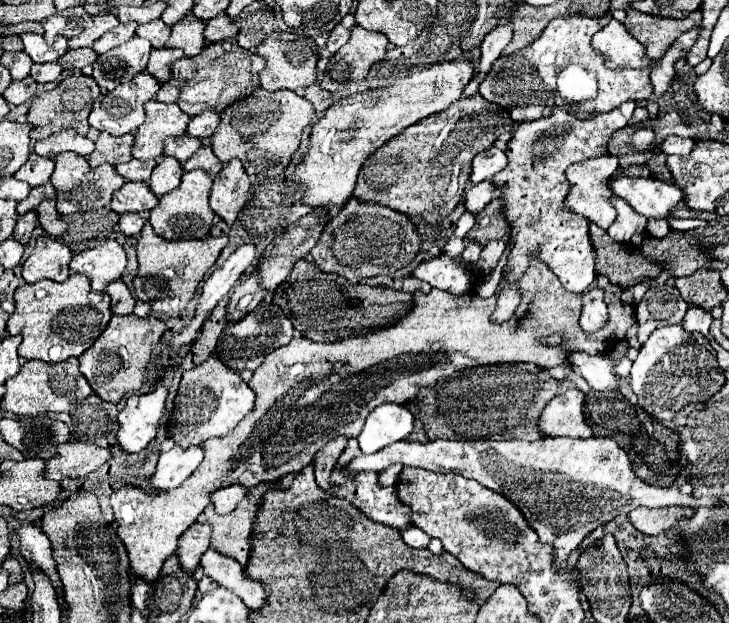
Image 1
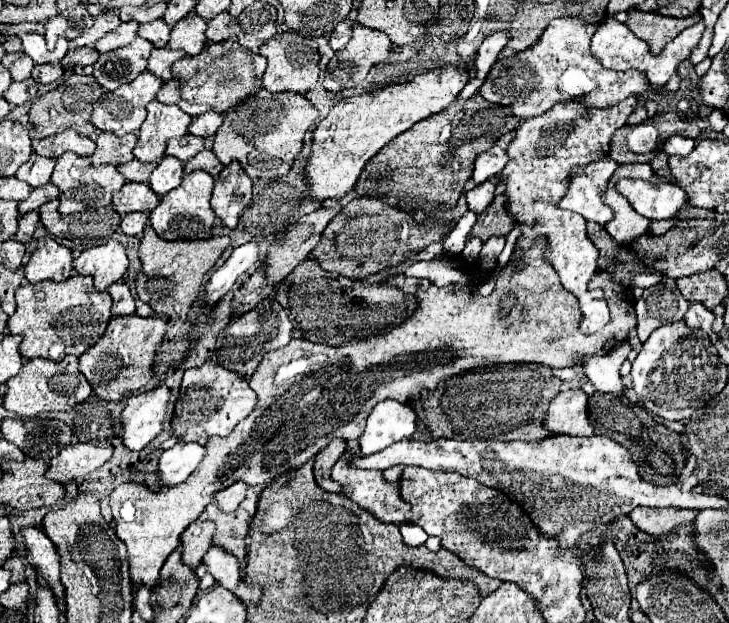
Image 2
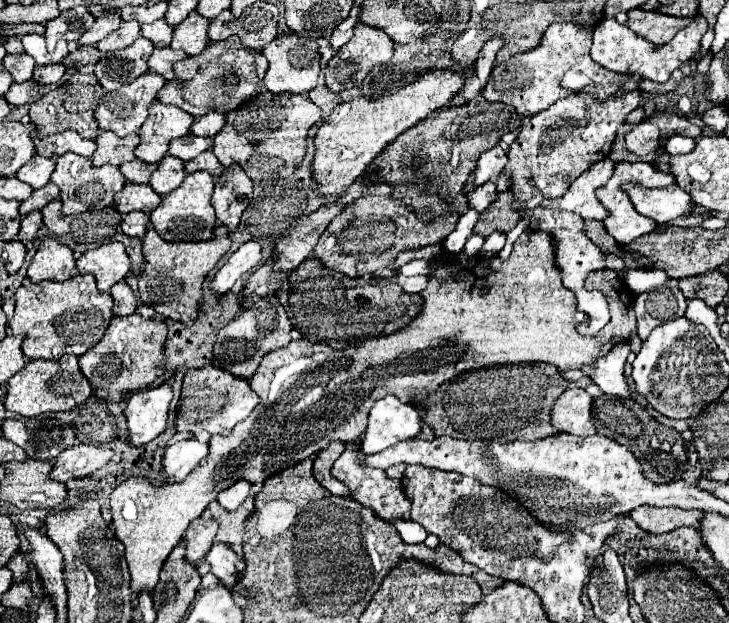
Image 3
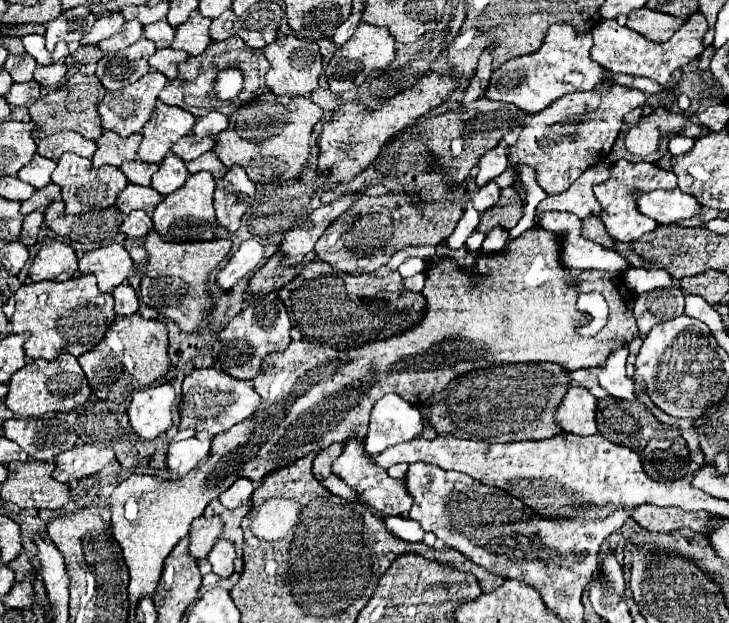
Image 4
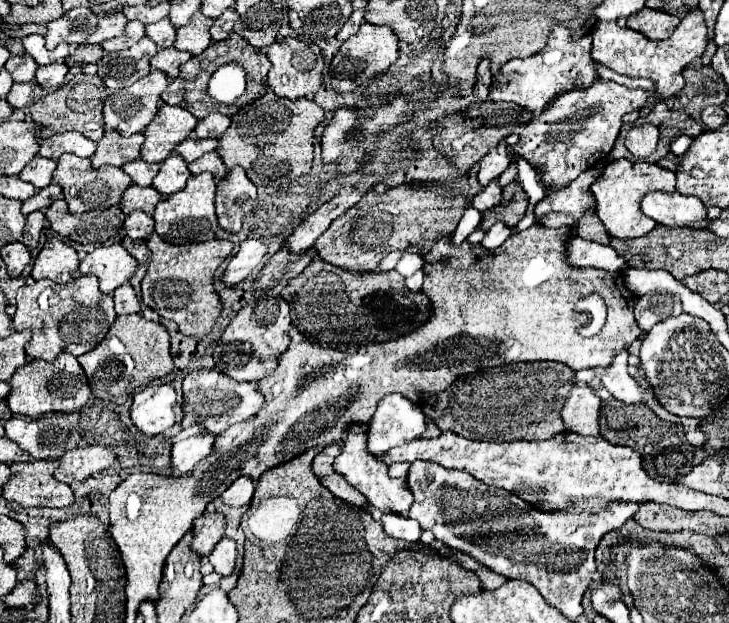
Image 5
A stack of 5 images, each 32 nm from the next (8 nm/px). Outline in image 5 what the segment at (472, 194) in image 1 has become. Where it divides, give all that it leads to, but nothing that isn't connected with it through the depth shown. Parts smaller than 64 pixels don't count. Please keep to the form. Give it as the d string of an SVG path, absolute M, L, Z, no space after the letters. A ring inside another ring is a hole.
M492 182L492 184L488 184L484 190L480 190L480 192L472 198L472 206L474 206L478 212L490 210L492 206L496 206L496 204L500 202L500 196L502 196L502 188L498 186L498 182Z

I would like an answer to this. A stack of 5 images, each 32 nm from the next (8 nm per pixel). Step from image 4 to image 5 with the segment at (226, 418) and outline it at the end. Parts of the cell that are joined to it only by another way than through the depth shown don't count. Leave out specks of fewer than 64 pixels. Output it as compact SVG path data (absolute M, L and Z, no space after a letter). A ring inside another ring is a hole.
M194 370L184 378L184 418L182 418L182 428L190 428L194 424L200 424L206 428L208 434L218 436L224 432L228 426L248 420L254 416L262 406L264 398L260 392L256 392L254 382L236 382L230 376L216 372L216 370Z

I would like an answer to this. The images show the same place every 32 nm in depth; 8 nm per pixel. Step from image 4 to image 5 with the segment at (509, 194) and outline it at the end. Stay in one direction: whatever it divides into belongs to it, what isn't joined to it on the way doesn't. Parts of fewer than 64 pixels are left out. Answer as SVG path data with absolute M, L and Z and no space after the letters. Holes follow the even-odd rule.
M512 182L502 190L500 204L490 208L488 212L484 212L480 228L486 232L490 226L494 226L494 222L500 222L500 220L508 228L514 228L526 214L526 208L528 208L528 198L526 198L524 190L520 188L520 184Z

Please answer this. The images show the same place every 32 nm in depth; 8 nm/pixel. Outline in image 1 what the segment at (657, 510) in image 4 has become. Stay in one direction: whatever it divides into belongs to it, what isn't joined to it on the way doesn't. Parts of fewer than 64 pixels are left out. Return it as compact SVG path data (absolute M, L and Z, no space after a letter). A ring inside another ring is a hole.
M664 506L664 508L636 508L628 514L628 520L636 530L648 536L658 536L672 526L680 524L680 520L686 520L692 516L692 508L680 508L680 506Z

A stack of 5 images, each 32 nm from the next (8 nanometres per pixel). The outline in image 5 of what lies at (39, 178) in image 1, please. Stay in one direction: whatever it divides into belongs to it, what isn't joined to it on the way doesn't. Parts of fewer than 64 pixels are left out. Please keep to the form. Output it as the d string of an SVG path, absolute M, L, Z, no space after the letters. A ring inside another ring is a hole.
M36 154L36 156L22 168L22 172L18 174L18 178L22 178L24 182L34 184L34 186L40 190L40 188L46 188L48 184L52 184L54 168L56 168L56 162L54 162L54 160L48 160L48 158L42 158L42 156Z

